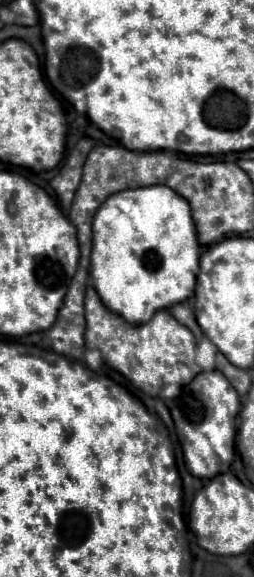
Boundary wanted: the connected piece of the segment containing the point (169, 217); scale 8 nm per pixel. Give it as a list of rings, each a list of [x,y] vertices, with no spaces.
[[[165,185],[109,195],[93,217],[89,273],[105,307],[129,323],[147,323],[155,311],[189,299],[199,273],[199,241],[187,199]]]

